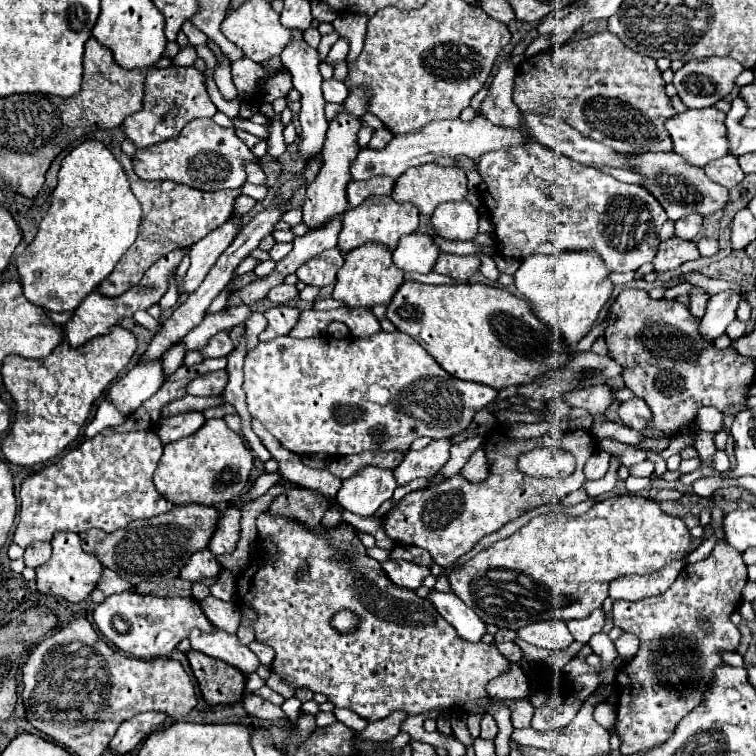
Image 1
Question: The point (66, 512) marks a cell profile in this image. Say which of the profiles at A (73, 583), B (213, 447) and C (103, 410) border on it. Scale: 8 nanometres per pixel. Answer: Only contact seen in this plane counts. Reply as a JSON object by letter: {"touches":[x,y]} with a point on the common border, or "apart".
{"A":{"touches":[66,531]},"B":{"touches":[161,456]},"C":{"touches":[99,432]}}

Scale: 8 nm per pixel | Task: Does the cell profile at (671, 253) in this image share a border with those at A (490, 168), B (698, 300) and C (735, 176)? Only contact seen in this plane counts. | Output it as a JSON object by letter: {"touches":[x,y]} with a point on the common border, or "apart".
{"A":{"touches":[655,252]},"B":"apart","C":"apart"}

